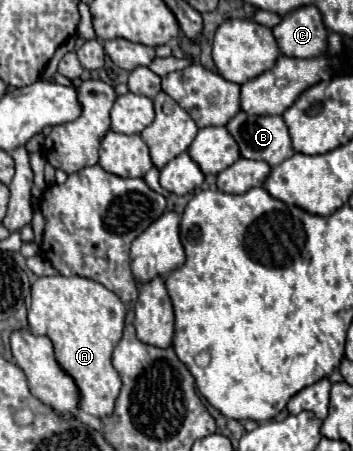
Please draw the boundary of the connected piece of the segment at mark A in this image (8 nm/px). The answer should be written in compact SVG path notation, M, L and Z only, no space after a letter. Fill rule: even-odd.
M40 276L32 284L32 302L28 308L30 332L52 340L58 364L76 380L80 408L96 418L114 412L114 402L122 388L110 356L122 338L126 312L126 306L114 292L84 276Z

